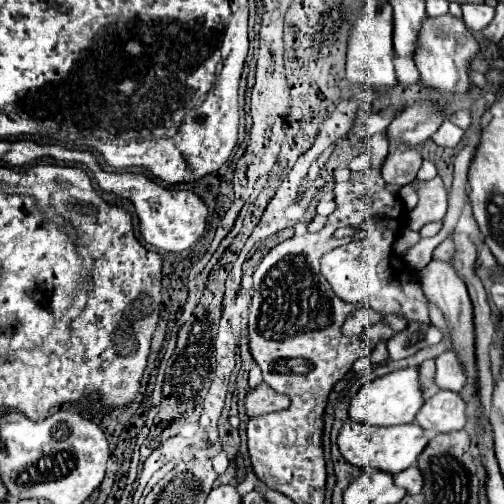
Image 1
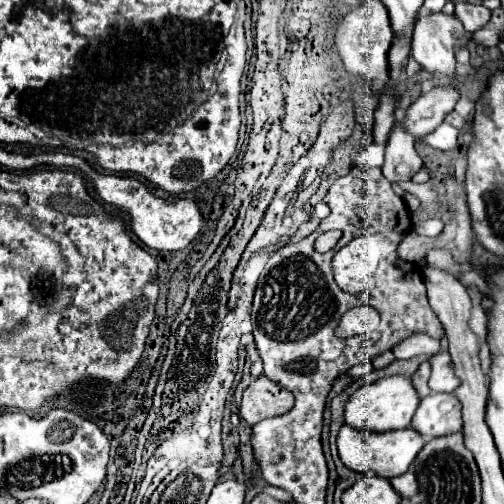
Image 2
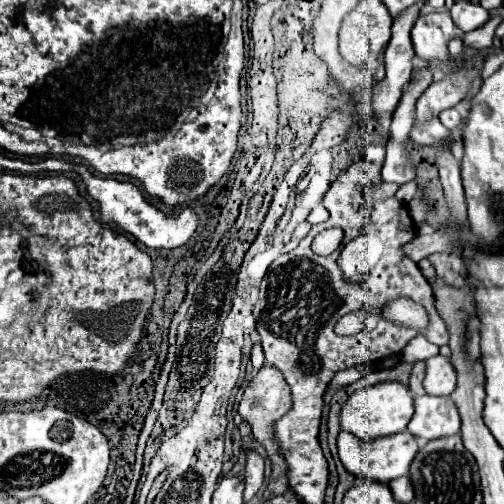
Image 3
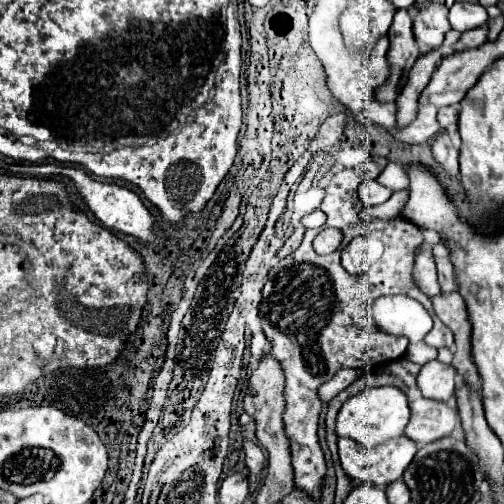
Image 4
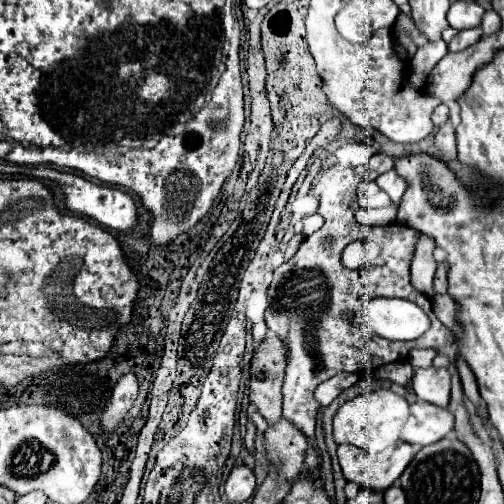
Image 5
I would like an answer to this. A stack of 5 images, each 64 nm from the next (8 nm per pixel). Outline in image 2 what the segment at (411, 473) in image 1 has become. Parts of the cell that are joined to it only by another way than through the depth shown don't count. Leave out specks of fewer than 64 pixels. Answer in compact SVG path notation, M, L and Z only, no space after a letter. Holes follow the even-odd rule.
M410 468L408 472L396 476L390 480L390 484L394 486L394 490L404 496L404 498L412 498L418 492L418 484L416 484L416 472Z

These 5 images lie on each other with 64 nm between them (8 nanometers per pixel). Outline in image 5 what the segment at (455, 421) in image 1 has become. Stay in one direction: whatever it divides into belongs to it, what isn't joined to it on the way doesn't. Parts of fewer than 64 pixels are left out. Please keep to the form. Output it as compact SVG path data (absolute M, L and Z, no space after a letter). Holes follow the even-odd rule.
M416 400L410 404L410 418L402 428L402 440L416 448L428 446L454 430L454 416L448 408Z

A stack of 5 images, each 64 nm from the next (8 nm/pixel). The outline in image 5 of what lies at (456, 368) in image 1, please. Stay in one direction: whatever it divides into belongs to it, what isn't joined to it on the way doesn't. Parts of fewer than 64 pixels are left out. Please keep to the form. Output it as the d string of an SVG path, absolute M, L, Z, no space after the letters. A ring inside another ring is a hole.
M420 368L416 370L412 384L418 398L436 406L448 406L452 388L452 374L448 372L448 368Z

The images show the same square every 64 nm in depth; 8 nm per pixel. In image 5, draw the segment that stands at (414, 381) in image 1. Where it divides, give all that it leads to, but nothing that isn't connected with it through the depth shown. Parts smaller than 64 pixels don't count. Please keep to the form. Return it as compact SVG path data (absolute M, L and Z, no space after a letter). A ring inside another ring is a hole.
M374 390L368 394L360 394L346 404L340 406L340 410L334 416L334 440L336 444L348 442L362 450L378 452L390 444L396 444L400 440L402 426L408 420L408 402L394 390Z

